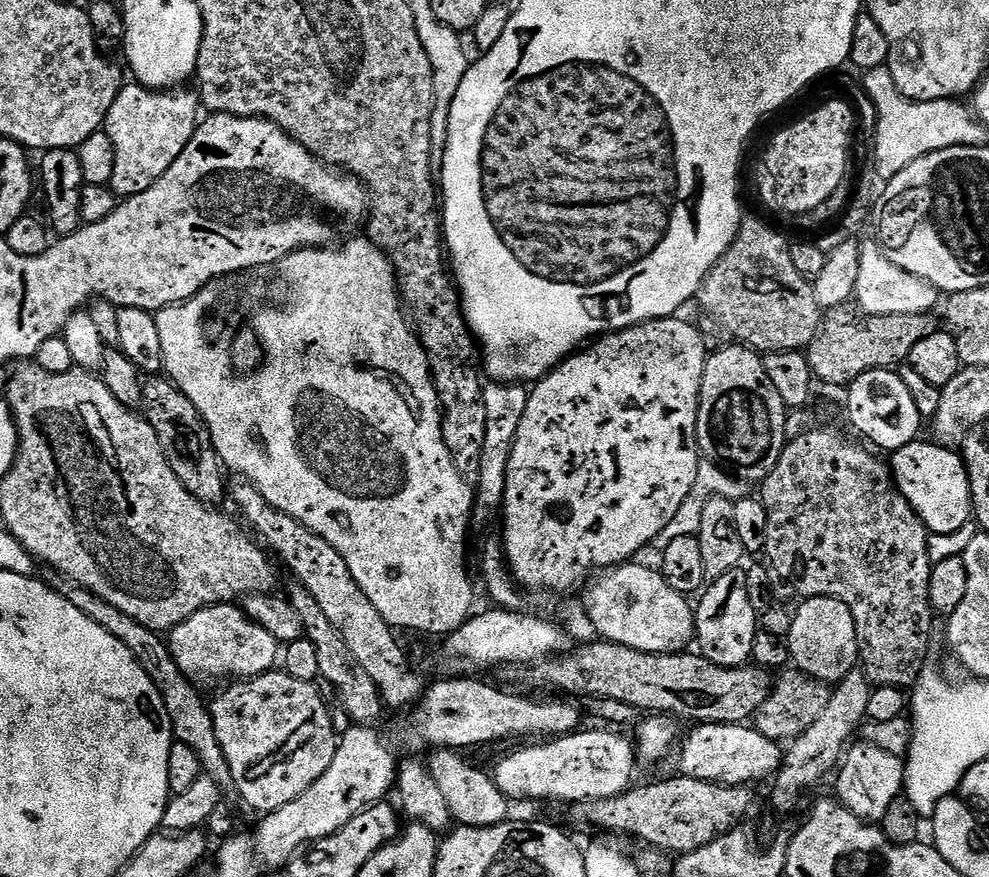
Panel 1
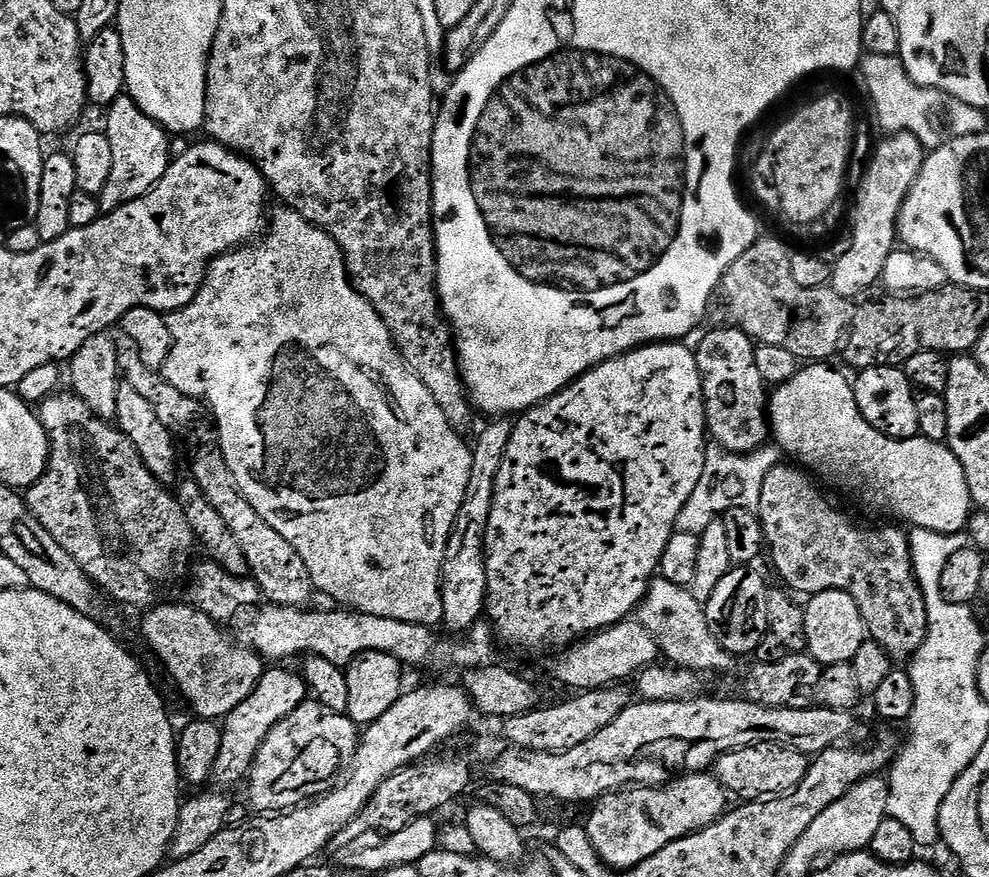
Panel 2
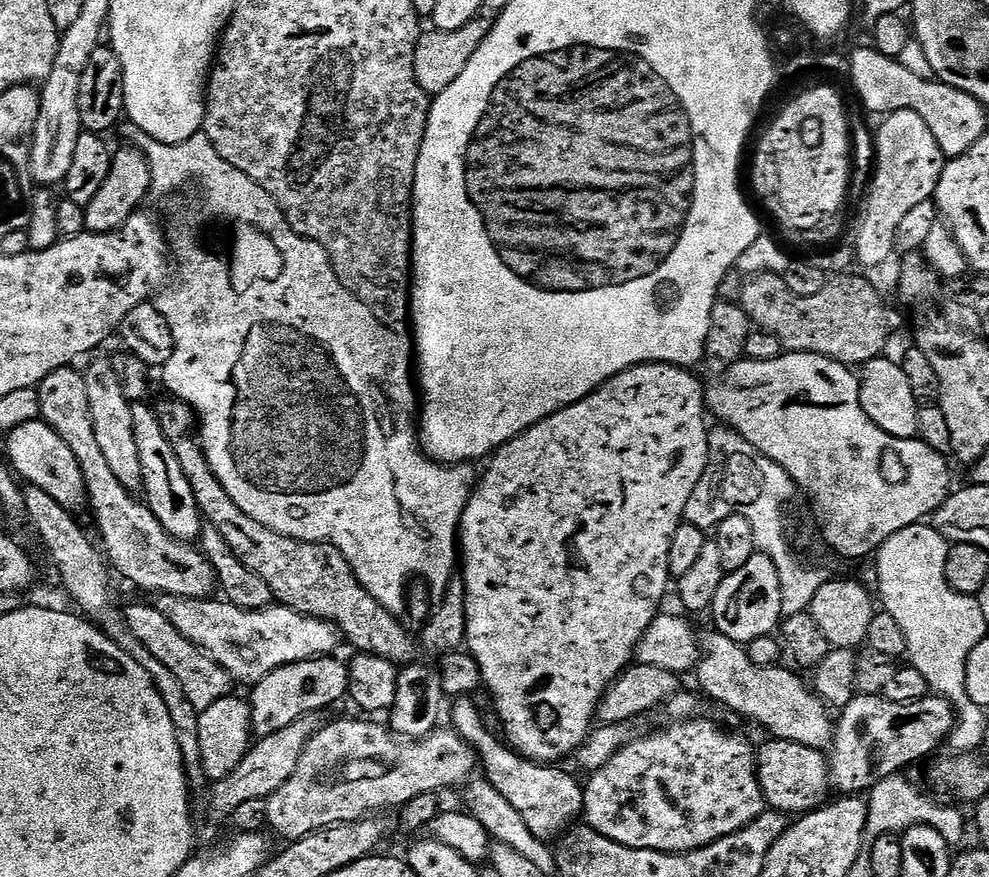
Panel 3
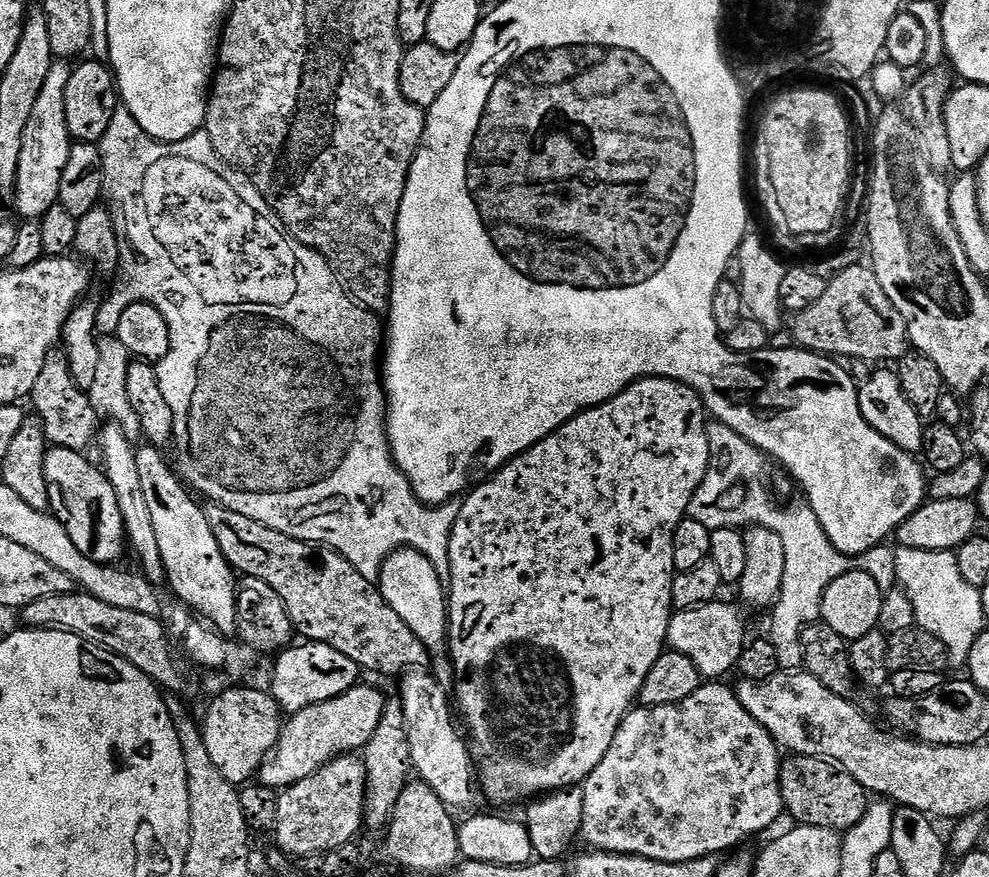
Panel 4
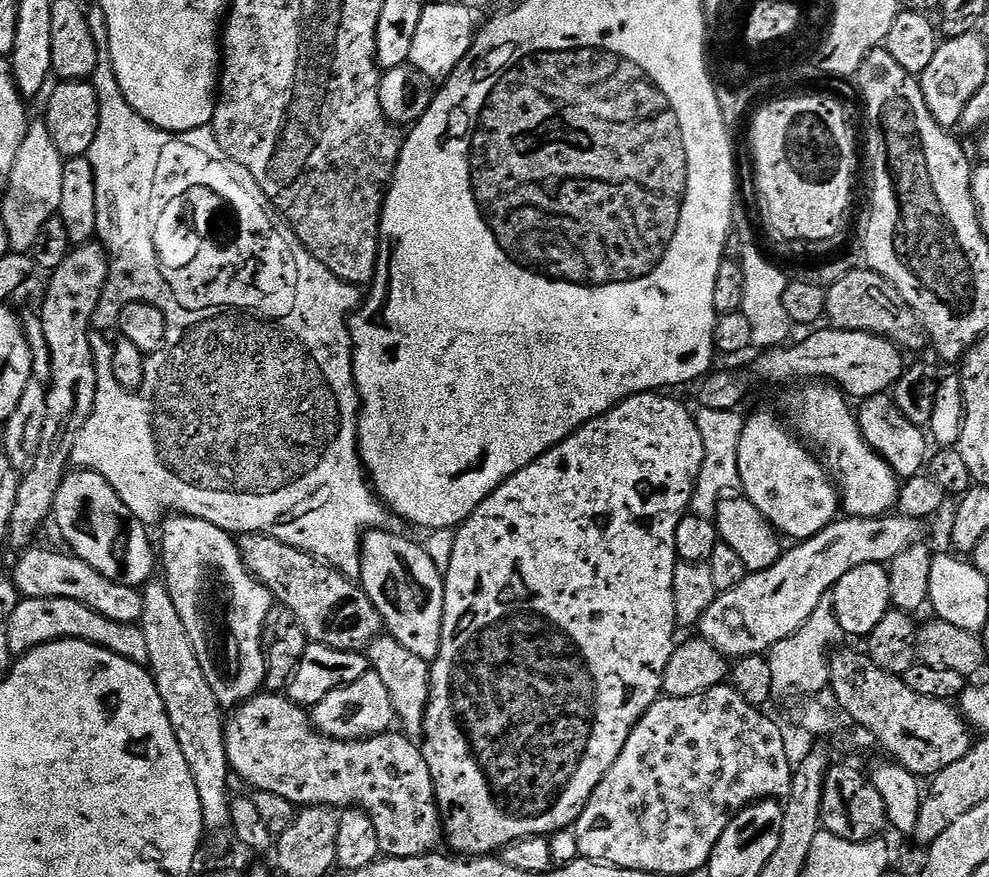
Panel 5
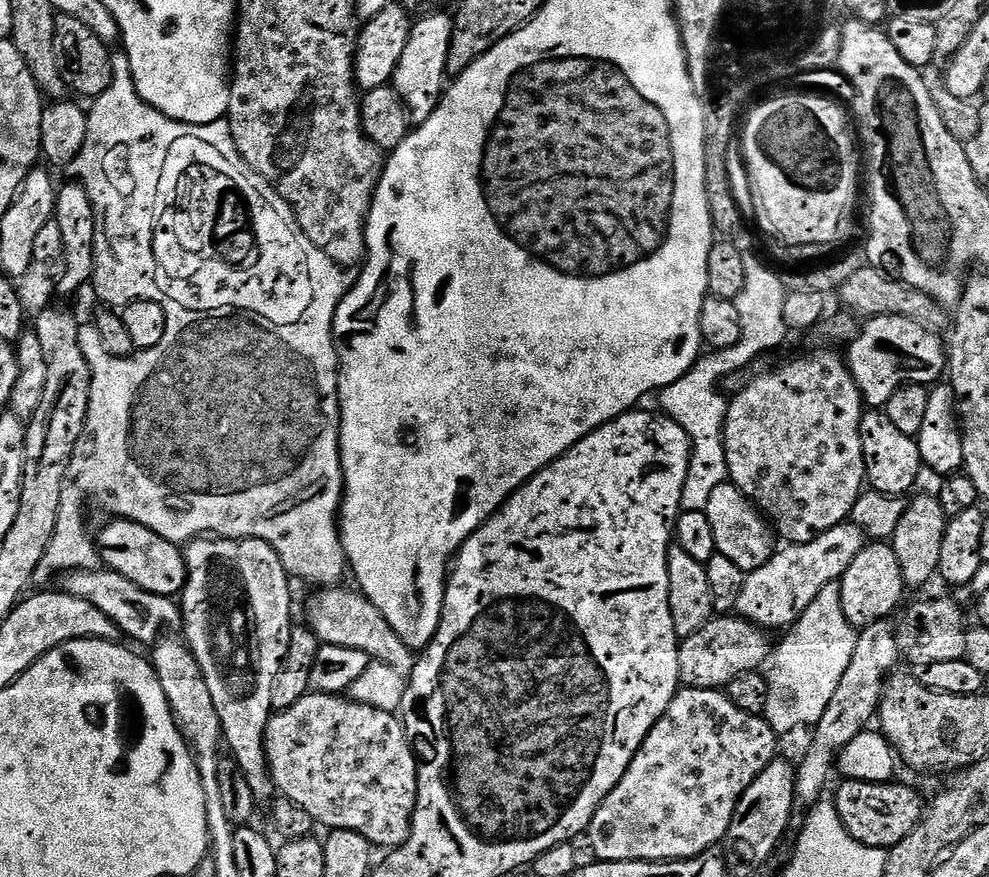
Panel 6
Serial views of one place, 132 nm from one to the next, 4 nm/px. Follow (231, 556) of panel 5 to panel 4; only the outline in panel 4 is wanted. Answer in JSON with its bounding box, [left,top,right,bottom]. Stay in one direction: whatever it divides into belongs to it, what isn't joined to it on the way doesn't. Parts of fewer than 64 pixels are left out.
[136,446,237,633]

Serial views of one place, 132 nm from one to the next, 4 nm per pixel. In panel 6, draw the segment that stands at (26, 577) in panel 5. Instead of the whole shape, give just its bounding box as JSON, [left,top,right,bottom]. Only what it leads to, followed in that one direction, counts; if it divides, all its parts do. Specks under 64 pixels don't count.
[59,568,182,646]

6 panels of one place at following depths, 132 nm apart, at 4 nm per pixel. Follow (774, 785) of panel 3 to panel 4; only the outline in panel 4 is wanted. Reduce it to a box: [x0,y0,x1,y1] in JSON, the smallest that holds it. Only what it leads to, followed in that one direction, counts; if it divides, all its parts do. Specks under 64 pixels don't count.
[780,755,870,834]

